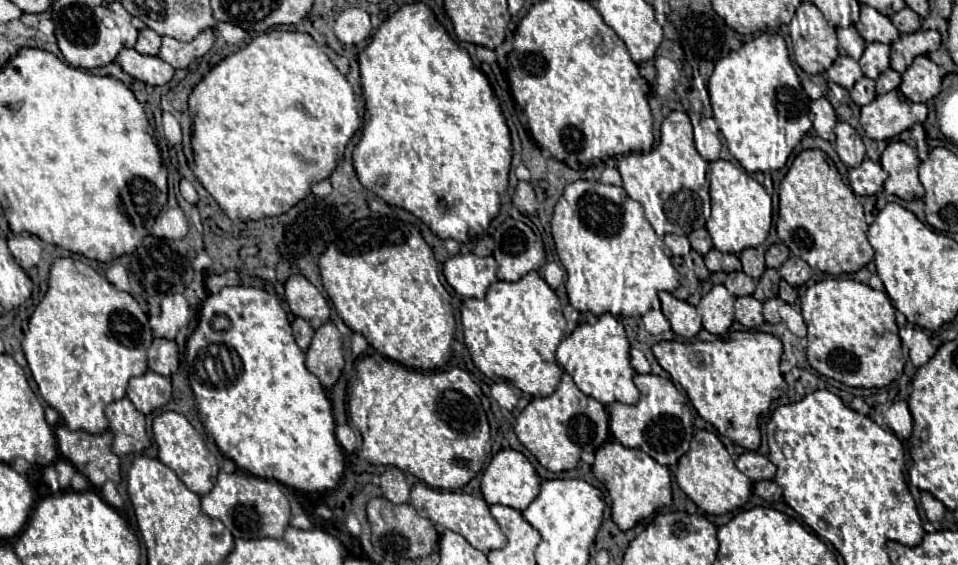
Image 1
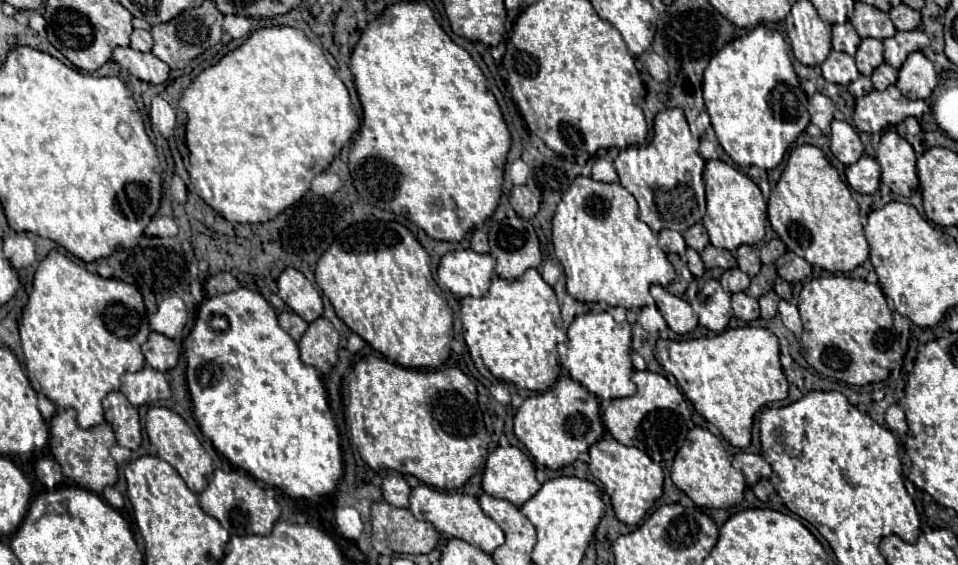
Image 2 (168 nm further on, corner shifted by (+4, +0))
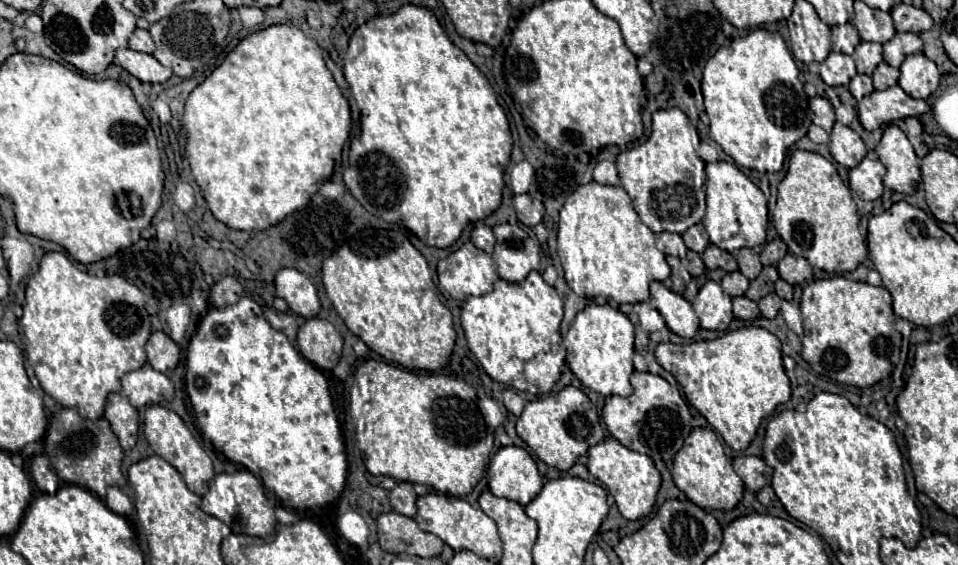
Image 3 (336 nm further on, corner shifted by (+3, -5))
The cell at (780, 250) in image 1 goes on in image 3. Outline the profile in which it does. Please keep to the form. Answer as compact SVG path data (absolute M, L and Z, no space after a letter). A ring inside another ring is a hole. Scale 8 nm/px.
M776 237L764 247L764 251L760 253L760 261L762 261L762 265L778 265L778 261L784 259L786 253L788 253L786 243L780 237Z

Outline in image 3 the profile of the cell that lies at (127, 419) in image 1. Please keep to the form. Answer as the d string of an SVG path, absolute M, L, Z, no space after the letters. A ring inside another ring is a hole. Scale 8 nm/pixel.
M110 393L104 417L110 421L122 449L130 451L138 437L138 411L128 403L128 397L124 393Z

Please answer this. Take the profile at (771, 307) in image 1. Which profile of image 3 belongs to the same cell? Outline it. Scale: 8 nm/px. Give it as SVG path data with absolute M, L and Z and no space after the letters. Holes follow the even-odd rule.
M768 293L768 295L762 297L760 303L758 303L760 315L766 317L766 319L774 319L776 313L780 311L780 303L782 303L782 299L780 299L776 293Z

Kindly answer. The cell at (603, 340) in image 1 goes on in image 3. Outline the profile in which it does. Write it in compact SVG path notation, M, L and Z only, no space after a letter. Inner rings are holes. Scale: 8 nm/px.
M590 303L584 311L580 311L574 323L570 325L570 331L564 339L564 347L568 351L566 363L572 373L582 381L582 385L604 397L632 395L630 375L634 373L634 327L630 319L618 311L616 305Z

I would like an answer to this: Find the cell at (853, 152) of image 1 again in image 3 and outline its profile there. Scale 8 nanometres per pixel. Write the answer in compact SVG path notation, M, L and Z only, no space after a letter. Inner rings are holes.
M834 123L830 133L830 153L840 165L852 169L866 157L866 145L854 129L844 123Z

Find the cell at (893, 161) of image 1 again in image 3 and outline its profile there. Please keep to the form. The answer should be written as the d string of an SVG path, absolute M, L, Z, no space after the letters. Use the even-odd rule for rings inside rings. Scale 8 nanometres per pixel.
M888 125L884 129L876 155L888 169L884 175L884 185L896 193L914 195L920 183L920 159L898 125Z

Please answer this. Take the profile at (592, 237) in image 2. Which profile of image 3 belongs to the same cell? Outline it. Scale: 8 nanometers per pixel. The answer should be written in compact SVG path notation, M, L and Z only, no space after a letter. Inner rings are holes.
M596 181L580 185L564 203L558 221L558 257L576 295L588 299L602 295L616 305L648 301L650 283L670 277L666 257L656 249L654 233L636 215L628 193Z

